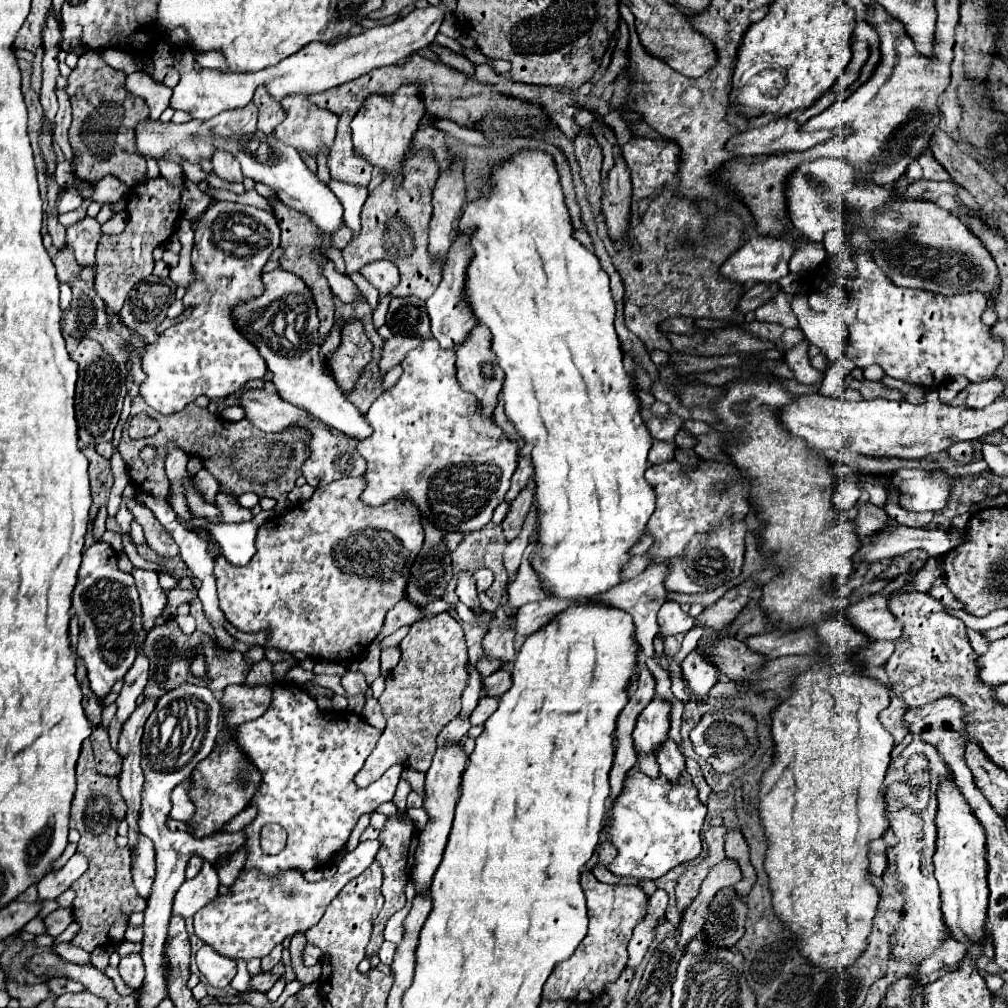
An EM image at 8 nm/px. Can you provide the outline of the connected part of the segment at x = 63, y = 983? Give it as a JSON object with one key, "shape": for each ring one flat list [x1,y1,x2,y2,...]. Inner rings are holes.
{"shape":[[66,977,50,979,50,981,46,981,46,985,48,985,48,987,52,989,52,993,56,993,56,995,62,995,62,993,68,993,68,991,82,991,82,989,84,989,80,983,68,981]]}

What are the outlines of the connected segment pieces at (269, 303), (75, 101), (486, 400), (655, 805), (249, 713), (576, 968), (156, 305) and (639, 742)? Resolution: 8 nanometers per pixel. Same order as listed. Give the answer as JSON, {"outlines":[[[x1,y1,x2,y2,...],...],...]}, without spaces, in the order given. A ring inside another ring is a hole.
{"outlines":[[[274,269,270,273,264,273,262,285,264,293,260,297,252,297,250,301,238,303,232,311,232,319,236,329,264,357,268,373,272,375,272,385,276,387,278,395,284,401,302,407,312,417,320,419,332,429,338,429,354,439,368,437,372,429,366,423,364,415,360,415,360,411,344,397,328,367,318,359,318,349,320,349,318,317,316,317,316,303,312,301,312,293,308,293,308,287,296,275,284,269],[276,317,284,317,284,331,280,327,282,319],[288,331,298,331,296,343,286,339]],[[96,51,80,55,78,65,68,75,66,93,72,101,70,145,74,149,74,173,98,183,104,175,116,175,126,185,138,185,146,177,146,161,136,157,134,127,142,117,148,117,148,105,142,97,126,89,126,75,112,69]],[[476,325,470,337,456,347,456,367,458,367,458,383,464,391,476,395,480,401,480,415,484,419,494,417,494,409,498,405,498,393,504,383,504,371,496,365,496,357,490,351,490,333,482,325]],[[636,769,630,773,622,795,612,807,612,819,602,829,600,841,612,841,618,849,618,857,610,865,612,873,638,881,654,881,670,869,700,857,704,851,702,827,706,823,706,807,698,801,698,791,686,771,678,785,668,785,662,775,650,779]],[[230,685,222,693,222,719,228,725,242,725,258,719,270,705,270,687]],[[584,871,580,877,582,891,588,901,588,933,576,947,574,955,560,963,548,977,542,999,546,1001,574,1001,574,1003,592,1003,594,997,602,997,606,987,614,983,628,963,628,941,632,929,644,921,648,911,650,897,640,885,608,885,600,883,590,871]],[[150,277,136,283,120,311,120,317,126,317,126,325,146,337,148,343,158,341,156,327,166,319,170,301,176,299,176,285,168,283,172,283,170,277]],[[654,697,652,703,640,713,636,729,632,733,634,749,638,755,652,755,662,747,662,743,668,741,668,713,670,705,664,703,660,697]]]}

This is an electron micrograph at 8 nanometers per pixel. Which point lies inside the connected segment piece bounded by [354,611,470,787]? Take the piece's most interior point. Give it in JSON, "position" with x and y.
{"position":[423,693]}

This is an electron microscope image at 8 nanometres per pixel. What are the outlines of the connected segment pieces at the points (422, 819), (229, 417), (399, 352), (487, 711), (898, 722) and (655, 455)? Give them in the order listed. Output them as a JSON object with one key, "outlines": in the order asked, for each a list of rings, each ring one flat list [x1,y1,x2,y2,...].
{"outlines":[[[408,809,408,814,412,817,413,821,416,823,416,831,421,832,424,829,427,821,428,815,424,809]],[[234,405,225,408,221,413,221,417,224,421,237,422,245,418,245,413,242,407]],[[394,335,392,339,384,341,384,347,382,347,382,359,380,359,380,373,388,373,394,365,400,365,402,359,406,357,406,353,410,349,414,349,416,345,420,345,422,341,418,337,400,337,400,335]],[[482,697,478,707,474,709,474,713,470,715,470,723,472,725,484,725,484,721,496,711,498,707,498,699,496,697]],[[892,697,890,705,880,713,880,719,886,723,888,731,894,735,894,745,898,745,906,737,906,729,902,723,904,711,906,711,904,701,898,701,898,697]],[[654,441,652,449,650,449,650,455,648,455,648,461,650,461,650,465,658,465,658,463,664,463,664,461,672,461,674,459,674,451,676,451,676,445,674,443]]]}

